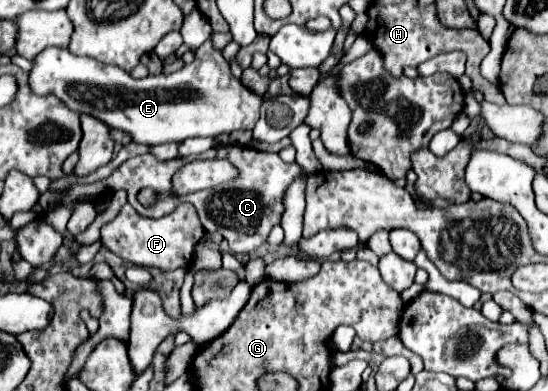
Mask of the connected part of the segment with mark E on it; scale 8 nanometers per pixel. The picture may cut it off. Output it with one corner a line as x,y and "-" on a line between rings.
206,40
192,64
180,72
146,76
134,80
118,66
106,66
98,60
74,56
70,50
46,48
32,60
28,86
38,96
54,94
68,108
90,114
110,128
126,130
134,142
154,146
164,142
182,142
192,136
220,136
236,130
252,130
258,122
258,112
264,96
252,94
238,78
232,76
228,62

